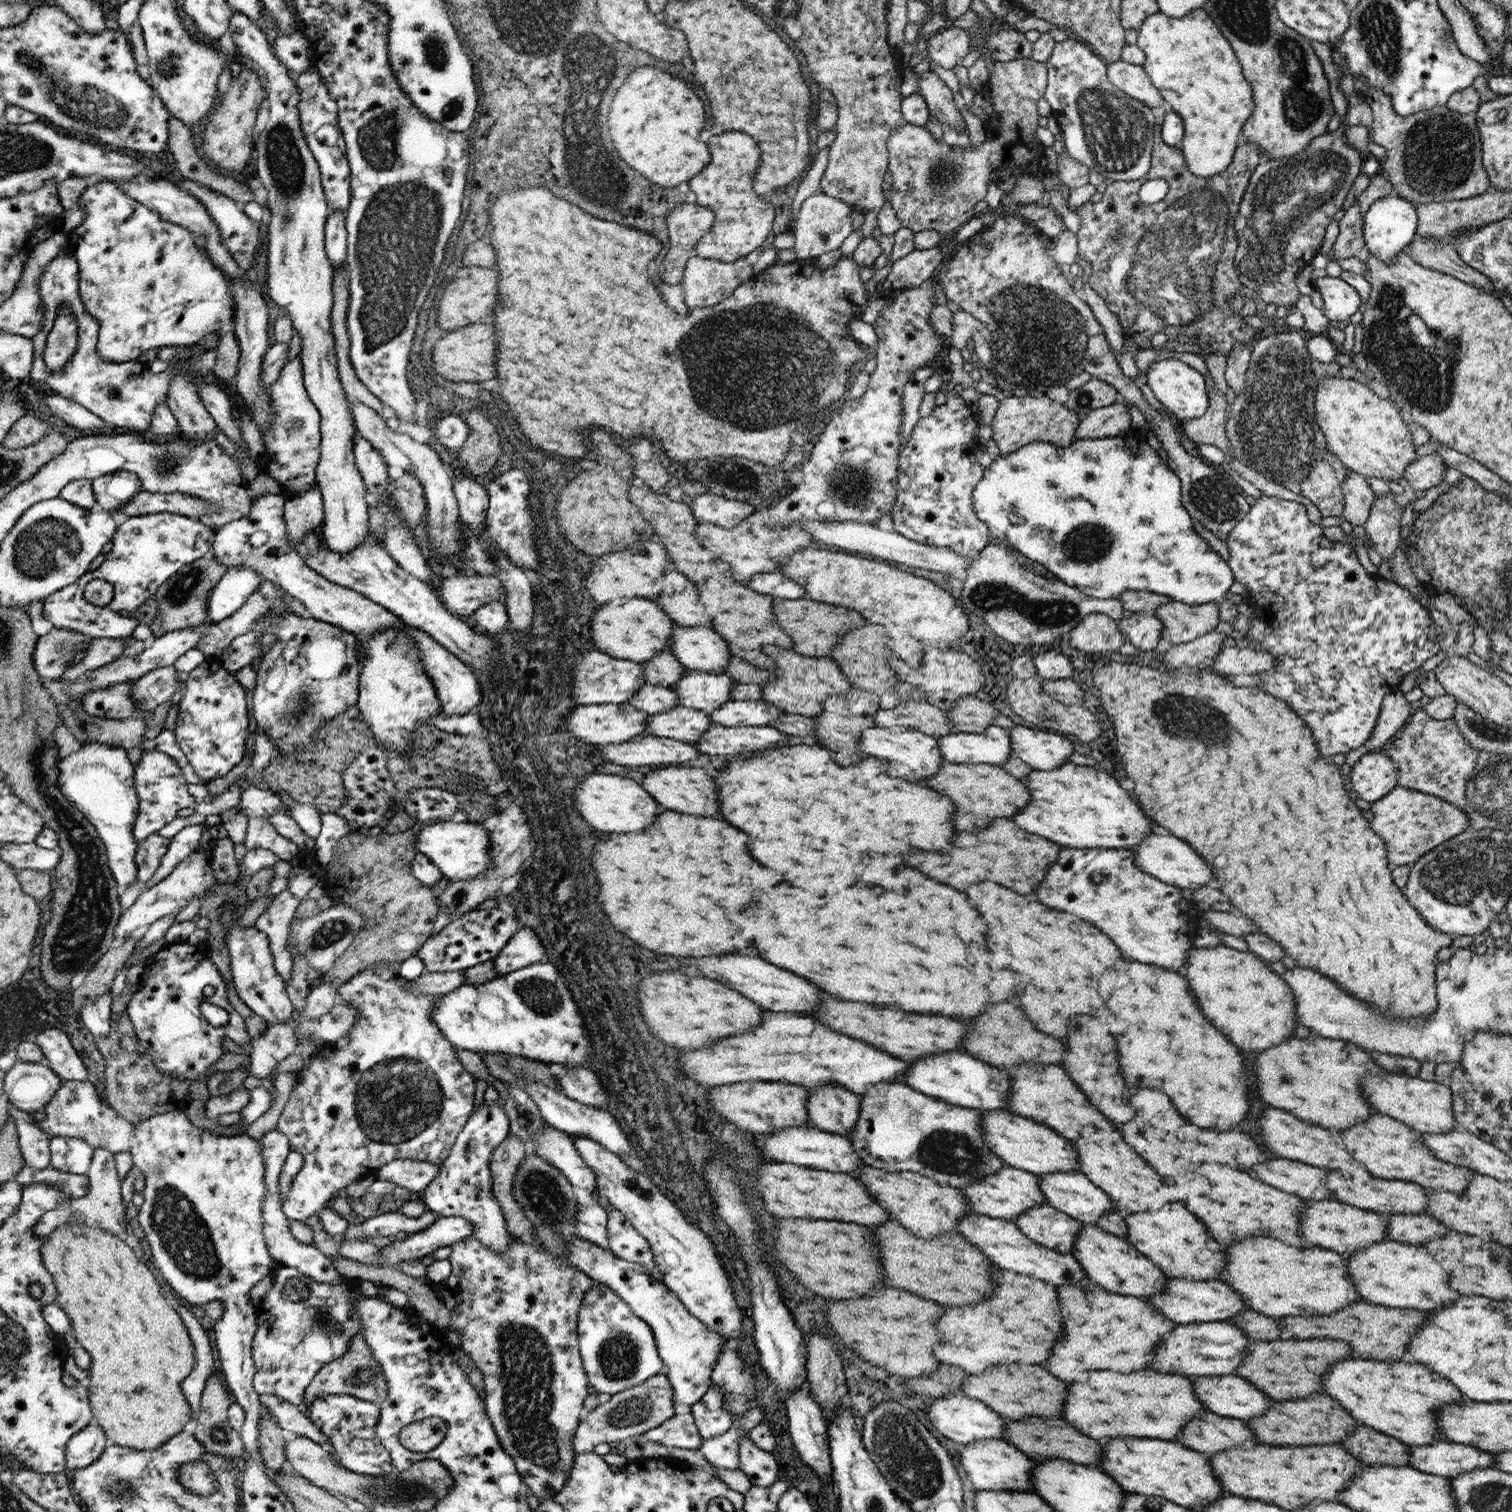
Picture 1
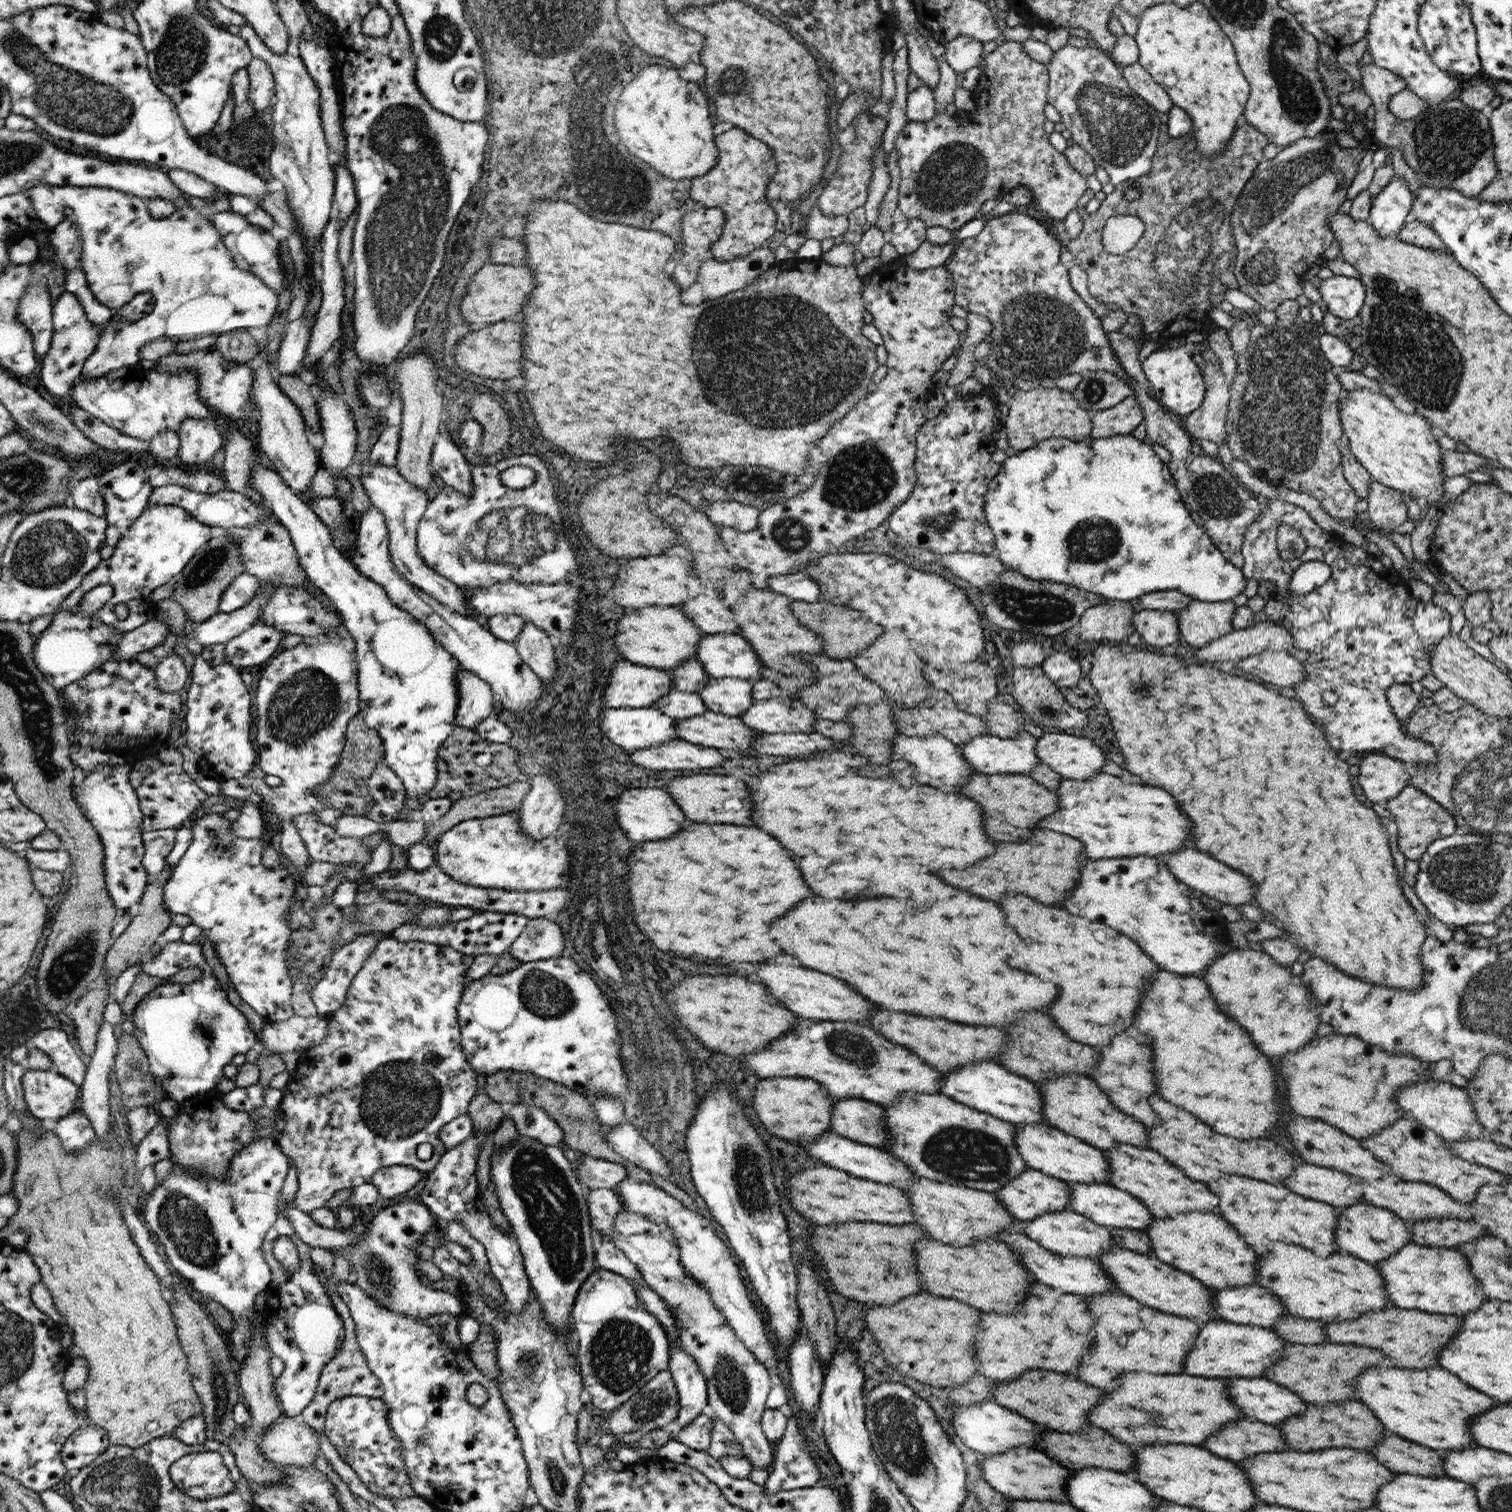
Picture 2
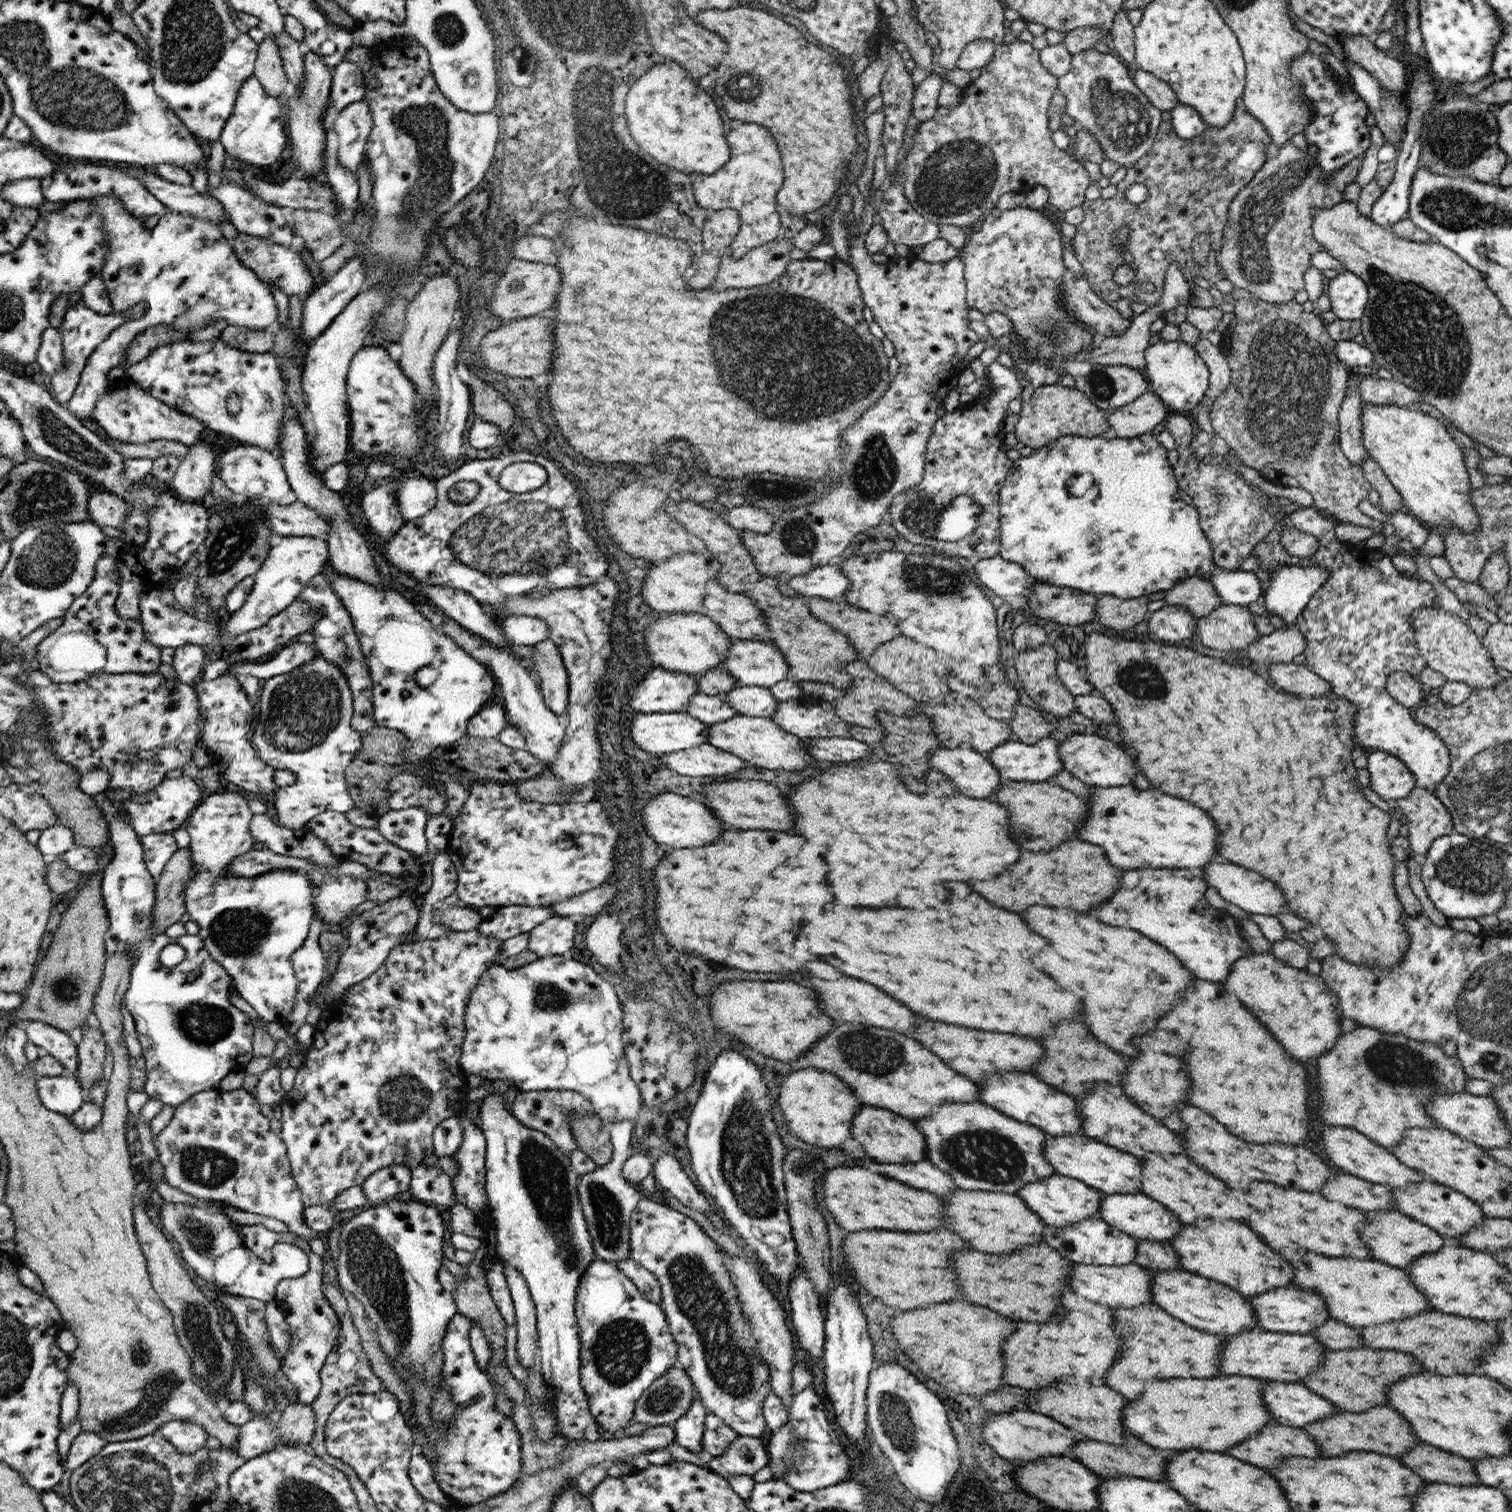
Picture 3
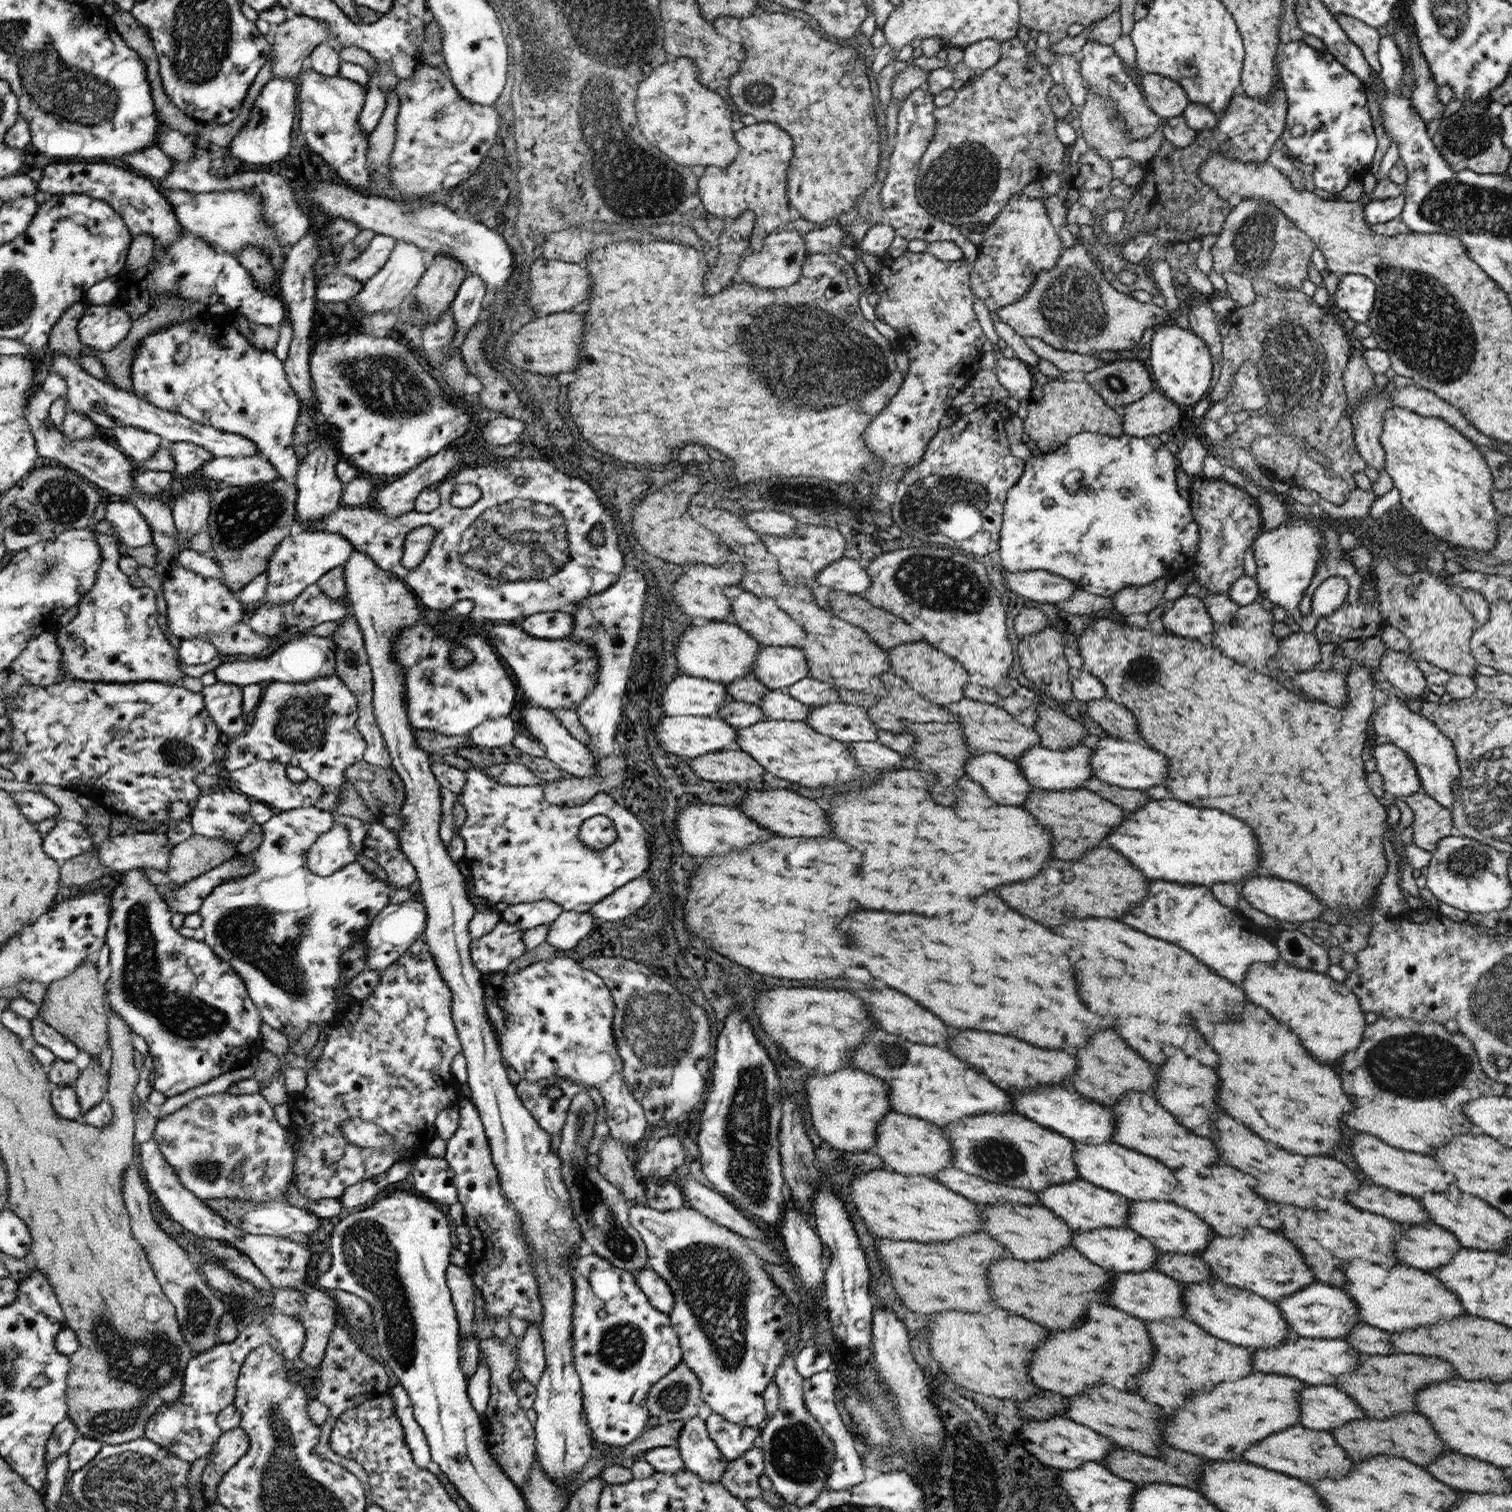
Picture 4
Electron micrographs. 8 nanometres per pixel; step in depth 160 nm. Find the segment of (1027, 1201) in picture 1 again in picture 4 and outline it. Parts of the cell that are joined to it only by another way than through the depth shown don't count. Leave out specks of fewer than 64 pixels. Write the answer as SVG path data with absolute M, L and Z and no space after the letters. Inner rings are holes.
M1082 1178L1072 1182L1053 1184L1050 1188L1037 1191L1041 1207L1054 1212L1056 1217L1064 1220L1071 1229L1075 1231L1086 1231L1090 1228L1120 1228L1126 1227L1128 1221L1128 1209L1132 1201L1125 1196L1110 1192L1108 1189L1100 1188Z

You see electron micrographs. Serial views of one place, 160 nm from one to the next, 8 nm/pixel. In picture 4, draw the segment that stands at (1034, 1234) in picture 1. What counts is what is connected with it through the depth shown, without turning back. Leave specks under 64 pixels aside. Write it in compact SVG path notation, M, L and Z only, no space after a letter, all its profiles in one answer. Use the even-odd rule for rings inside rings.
M1128 1226L1090 1228L1086 1231L1077 1231L1077 1234L1073 1236L1070 1247L1074 1247L1089 1261L1105 1268L1112 1274L1156 1269L1155 1264L1160 1253L1158 1249L1154 1248L1150 1240L1128 1228Z

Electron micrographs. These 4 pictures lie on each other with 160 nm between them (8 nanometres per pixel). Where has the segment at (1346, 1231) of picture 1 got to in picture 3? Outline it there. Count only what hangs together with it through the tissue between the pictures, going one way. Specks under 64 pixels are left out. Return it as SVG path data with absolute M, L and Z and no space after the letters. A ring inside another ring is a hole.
M1398 1210L1371 1211L1367 1213L1367 1217L1369 1220L1365 1220L1365 1224L1361 1227L1362 1240L1374 1252L1374 1260L1392 1264L1396 1268L1404 1268L1412 1260L1416 1260L1428 1252L1436 1252L1447 1244L1446 1238L1433 1228L1416 1222Z

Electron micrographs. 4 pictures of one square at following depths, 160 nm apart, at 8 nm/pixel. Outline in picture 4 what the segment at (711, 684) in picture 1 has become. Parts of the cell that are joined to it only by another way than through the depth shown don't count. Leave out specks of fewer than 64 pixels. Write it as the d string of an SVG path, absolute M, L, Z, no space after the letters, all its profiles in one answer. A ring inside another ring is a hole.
M780 689L769 690L758 706L774 720L806 720L811 713L811 705L804 704Z

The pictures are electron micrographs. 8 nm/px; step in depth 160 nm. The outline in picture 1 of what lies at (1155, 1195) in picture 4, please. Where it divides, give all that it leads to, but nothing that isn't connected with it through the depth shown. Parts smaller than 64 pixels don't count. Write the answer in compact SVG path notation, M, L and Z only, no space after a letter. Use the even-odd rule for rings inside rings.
M1010 1110L982 1111L980 1128L985 1143L992 1153L997 1154L1008 1166L1019 1168L1035 1175L1046 1172L1068 1172L1079 1170L1077 1150L1050 1128L1026 1119Z

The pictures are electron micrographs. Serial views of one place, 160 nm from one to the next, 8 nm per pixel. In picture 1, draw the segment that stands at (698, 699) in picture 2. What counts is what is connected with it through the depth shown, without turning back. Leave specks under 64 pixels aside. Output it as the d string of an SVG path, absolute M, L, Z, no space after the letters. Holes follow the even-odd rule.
M645 683L628 703L650 716L680 705L680 699L671 687Z

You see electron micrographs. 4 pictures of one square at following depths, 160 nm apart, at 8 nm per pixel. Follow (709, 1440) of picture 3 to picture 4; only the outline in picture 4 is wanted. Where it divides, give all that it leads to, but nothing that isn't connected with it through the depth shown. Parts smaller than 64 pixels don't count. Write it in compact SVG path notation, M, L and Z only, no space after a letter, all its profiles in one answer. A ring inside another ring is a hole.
M711 1413L708 1418L706 1418L707 1431L715 1439L715 1443L718 1445L720 1452L730 1460L736 1460L754 1448L757 1443L759 1443L758 1437L762 1434L760 1427L751 1427L741 1424L734 1424L729 1421L727 1417L722 1415Z

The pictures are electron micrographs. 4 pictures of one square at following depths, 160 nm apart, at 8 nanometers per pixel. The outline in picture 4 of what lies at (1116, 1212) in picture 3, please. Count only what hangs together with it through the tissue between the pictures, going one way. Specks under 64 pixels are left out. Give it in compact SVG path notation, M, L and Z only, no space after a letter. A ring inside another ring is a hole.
M1164 1200L1132 1201L1128 1209L1128 1228L1152 1242L1155 1249L1163 1252L1197 1255L1202 1252L1216 1233L1196 1214Z

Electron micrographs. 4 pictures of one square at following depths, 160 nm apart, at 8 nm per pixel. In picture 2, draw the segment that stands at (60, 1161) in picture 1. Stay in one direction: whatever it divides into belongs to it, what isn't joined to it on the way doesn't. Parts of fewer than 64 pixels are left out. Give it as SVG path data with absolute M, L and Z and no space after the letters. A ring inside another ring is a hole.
M75 1111L58 1121L53 1131L59 1137L60 1144L69 1153L80 1152L86 1145L92 1144L95 1132L88 1117L82 1112Z

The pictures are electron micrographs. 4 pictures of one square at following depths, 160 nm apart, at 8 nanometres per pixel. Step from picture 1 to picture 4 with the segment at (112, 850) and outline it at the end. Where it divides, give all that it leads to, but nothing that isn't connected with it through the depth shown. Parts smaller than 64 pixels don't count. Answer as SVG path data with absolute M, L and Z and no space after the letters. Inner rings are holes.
M127 870L123 872L124 877L116 889L111 891L111 926L108 927L105 943L110 949L109 963L110 975L107 979L108 987L108 1004L113 1012L119 1013L128 1025L131 1025L134 1034L140 1034L146 1041L149 1048L149 1054L152 1056L153 1072L148 1077L152 1090L162 1092L166 1098L184 1094L191 1091L192 1088L198 1088L204 1084L210 1083L214 1079L218 1079L224 1072L232 1071L236 1067L240 1067L243 1063L250 1062L257 1058L260 1052L260 1026L263 1023L262 1013L259 1011L258 1005L251 999L250 993L247 991L246 981L235 971L235 968L228 962L224 961L215 953L215 949L211 945L207 945L204 941L196 941L193 938L187 938L170 924L171 917L174 914L169 910L166 901L163 900L162 894L156 889L156 884L152 884L145 876L144 870ZM188 974L195 974L196 981L194 987L190 991L190 995L182 996L182 992L176 992L176 988L172 988L178 978L184 978Z

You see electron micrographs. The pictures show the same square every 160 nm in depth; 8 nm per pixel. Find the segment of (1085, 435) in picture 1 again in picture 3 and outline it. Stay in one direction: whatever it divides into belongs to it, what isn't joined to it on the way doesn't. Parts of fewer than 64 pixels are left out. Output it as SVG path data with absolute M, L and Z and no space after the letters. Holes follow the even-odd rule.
M1150 391L1141 394L1134 402L1116 408L1107 419L1118 438L1140 436L1162 424L1170 409Z

